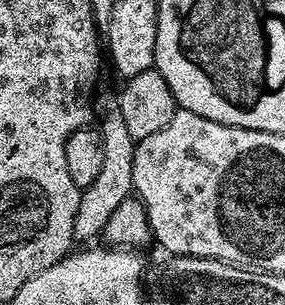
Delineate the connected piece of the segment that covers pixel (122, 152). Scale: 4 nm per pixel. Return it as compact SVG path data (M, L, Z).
M111 105L104 113L103 120L97 123L97 130L103 138L105 157L101 164L101 174L93 181L93 185L82 188L77 205L77 217L73 217L73 237L79 245L87 245L98 240L105 225L109 225L109 217L113 217L117 205L121 205L121 201L132 198L133 195L133 153L137 140L129 137L129 129L121 117L118 106Z

